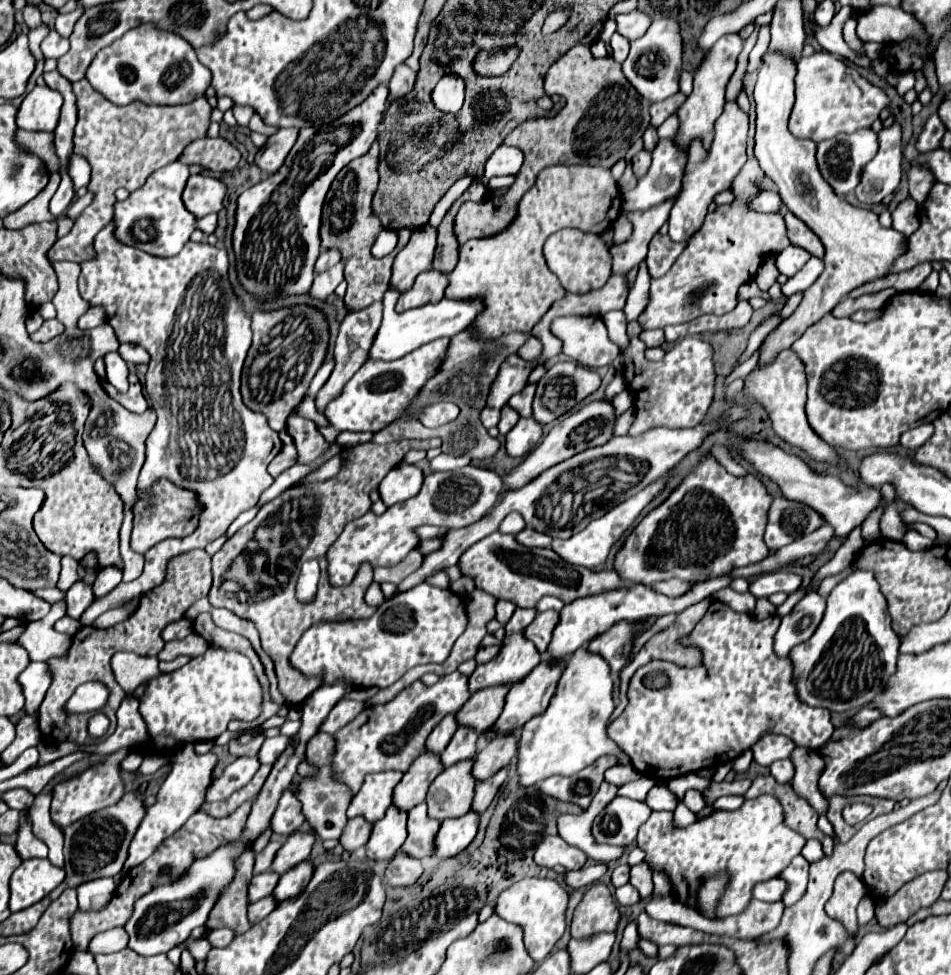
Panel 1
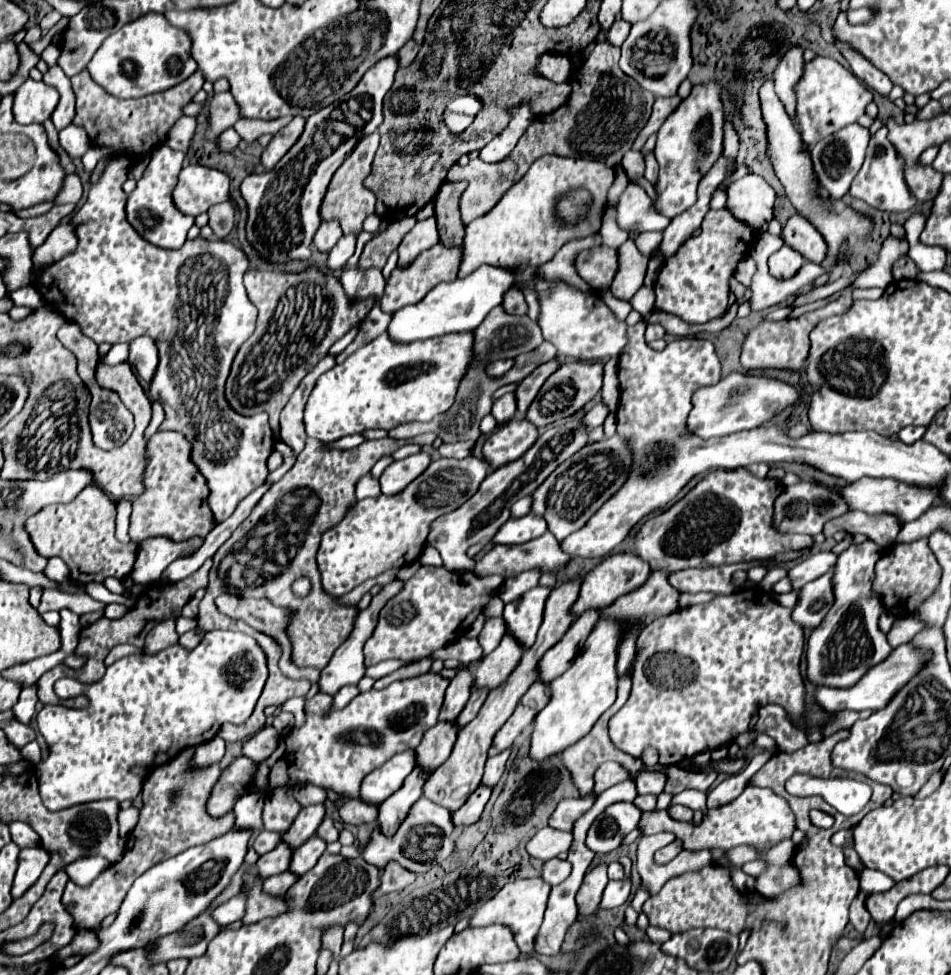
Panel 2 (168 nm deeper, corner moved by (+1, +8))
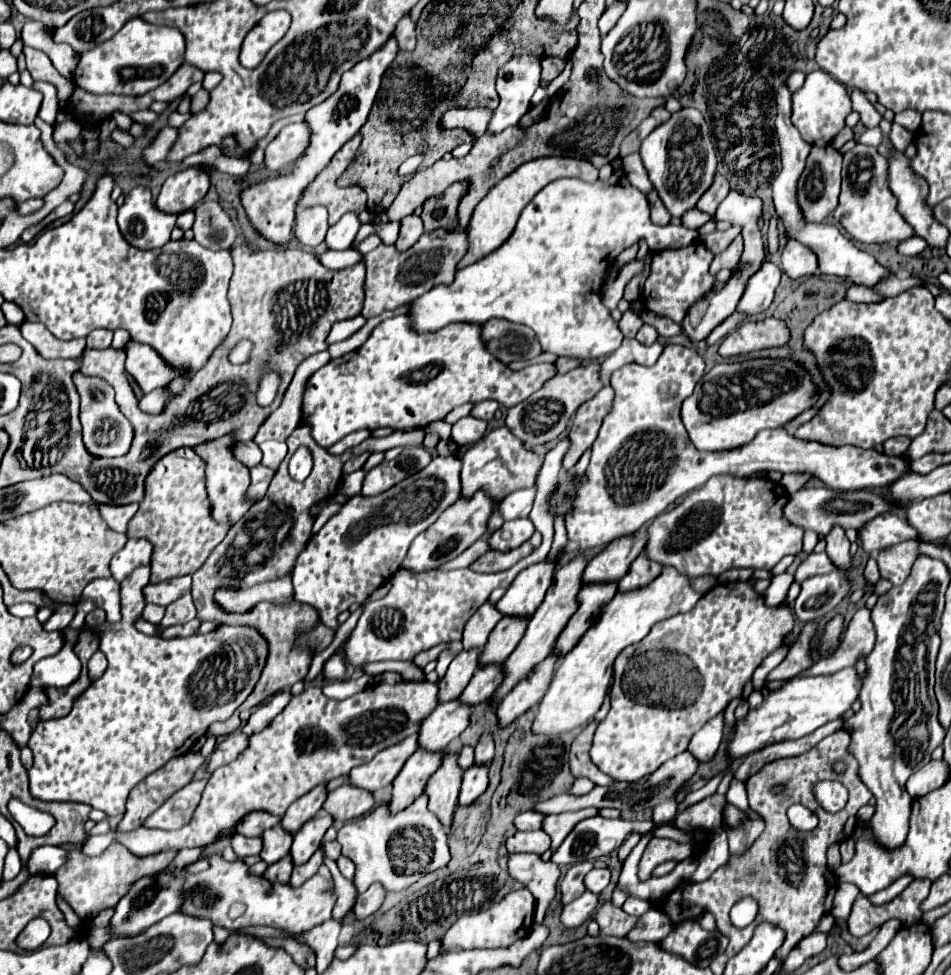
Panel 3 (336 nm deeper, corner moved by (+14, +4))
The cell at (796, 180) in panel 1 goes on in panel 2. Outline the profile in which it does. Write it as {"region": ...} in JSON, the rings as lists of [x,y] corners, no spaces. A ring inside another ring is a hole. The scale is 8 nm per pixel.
{"region":[[[767,81],[763,87],[761,87],[761,111],[763,111],[763,119],[767,123],[767,139],[769,139],[769,159],[775,167],[775,173],[781,181],[781,185],[785,187],[787,191],[787,197],[791,199],[793,207],[797,209],[799,215],[803,215],[805,219],[809,219],[817,231],[823,235],[823,239],[827,241],[829,245],[829,253],[827,253],[827,259],[823,263],[823,267],[833,267],[833,263],[837,263],[837,253],[839,253],[839,247],[845,239],[849,239],[851,235],[855,237],[865,237],[871,233],[871,219],[855,213],[853,209],[845,209],[841,213],[835,213],[833,207],[831,207],[831,201],[829,197],[821,197],[817,187],[817,179],[815,179],[815,171],[813,171],[813,165],[811,165],[811,155],[807,155],[807,151],[803,151],[803,141],[801,141],[801,135],[799,131],[793,127],[789,115],[785,113],[785,107],[783,103],[779,101],[779,97],[775,95],[773,91],[773,81]]]}

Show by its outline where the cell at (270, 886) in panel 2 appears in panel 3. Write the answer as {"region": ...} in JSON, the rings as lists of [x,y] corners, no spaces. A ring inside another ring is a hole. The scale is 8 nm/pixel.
{"region":[[[286,855],[286,857],[282,857],[278,863],[274,863],[274,865],[270,865],[268,869],[266,869],[266,873],[262,875],[264,879],[268,879],[268,881],[276,881],[276,883],[288,883],[288,879],[290,879],[290,873],[292,873],[292,859]]]}

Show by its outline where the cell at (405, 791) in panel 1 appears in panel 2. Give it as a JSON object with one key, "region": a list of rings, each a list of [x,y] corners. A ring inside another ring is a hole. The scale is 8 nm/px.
{"region":[[[439,721],[435,727],[431,727],[421,745],[415,749],[417,753],[417,765],[421,765],[425,771],[435,771],[451,753],[455,739],[457,739],[459,727],[455,727],[455,721]]]}

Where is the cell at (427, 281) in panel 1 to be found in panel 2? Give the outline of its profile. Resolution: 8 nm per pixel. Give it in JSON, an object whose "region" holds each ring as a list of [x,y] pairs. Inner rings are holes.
{"region":[[[437,243],[435,247],[419,253],[417,259],[411,261],[407,267],[395,267],[391,277],[387,279],[385,293],[381,297],[381,311],[395,313],[405,305],[419,303],[435,285],[439,285],[443,281],[455,281],[461,259],[463,259],[461,247],[443,247],[443,243]]]}

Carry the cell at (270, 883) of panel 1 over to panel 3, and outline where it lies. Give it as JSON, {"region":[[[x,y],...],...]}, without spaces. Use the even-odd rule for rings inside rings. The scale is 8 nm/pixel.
{"region":[[[280,825],[266,831],[266,835],[262,835],[262,839],[264,839],[264,849],[262,849],[260,857],[266,865],[274,865],[284,855],[288,855],[290,845],[292,845],[292,835],[288,831],[284,831]]]}

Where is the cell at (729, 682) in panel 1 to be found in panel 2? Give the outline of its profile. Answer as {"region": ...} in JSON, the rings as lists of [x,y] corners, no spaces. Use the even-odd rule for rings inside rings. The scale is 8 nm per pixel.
{"region":[[[759,585],[755,587],[743,587],[737,589],[735,593],[727,595],[727,597],[715,597],[705,605],[693,605],[687,609],[679,609],[671,615],[663,615],[655,621],[651,621],[647,627],[643,627],[643,631],[637,637],[637,653],[635,653],[635,665],[631,671],[631,695],[623,707],[617,712],[617,715],[611,717],[609,721],[609,737],[615,743],[615,747],[627,755],[633,757],[641,757],[645,747],[655,747],[659,751],[659,763],[661,765],[677,765],[683,759],[691,759],[697,753],[703,751],[713,751],[721,745],[725,745],[727,741],[735,741],[735,737],[739,733],[745,733],[751,721],[751,715],[767,703],[779,703],[791,717],[799,719],[803,715],[805,709],[805,687],[803,687],[803,679],[799,675],[799,661],[801,661],[801,653],[803,653],[803,627],[799,627],[799,623],[795,623],[791,619],[791,609],[781,607],[771,593],[763,591]]]}

